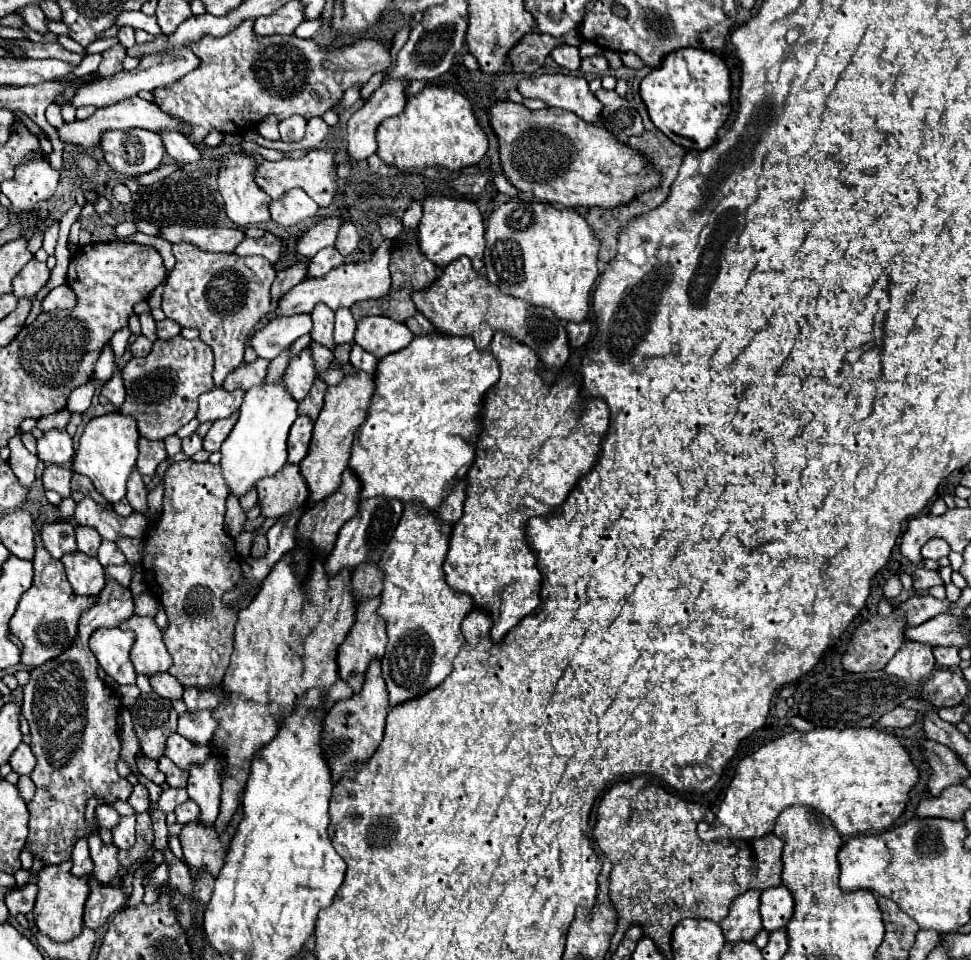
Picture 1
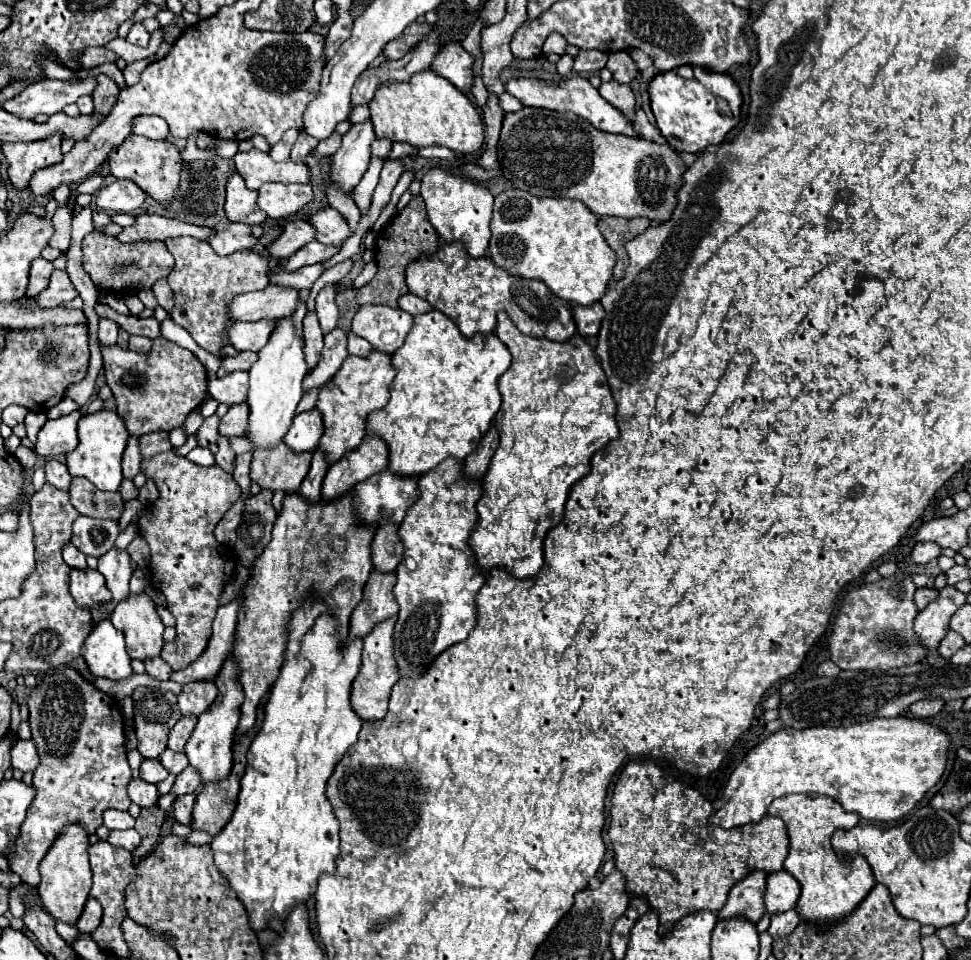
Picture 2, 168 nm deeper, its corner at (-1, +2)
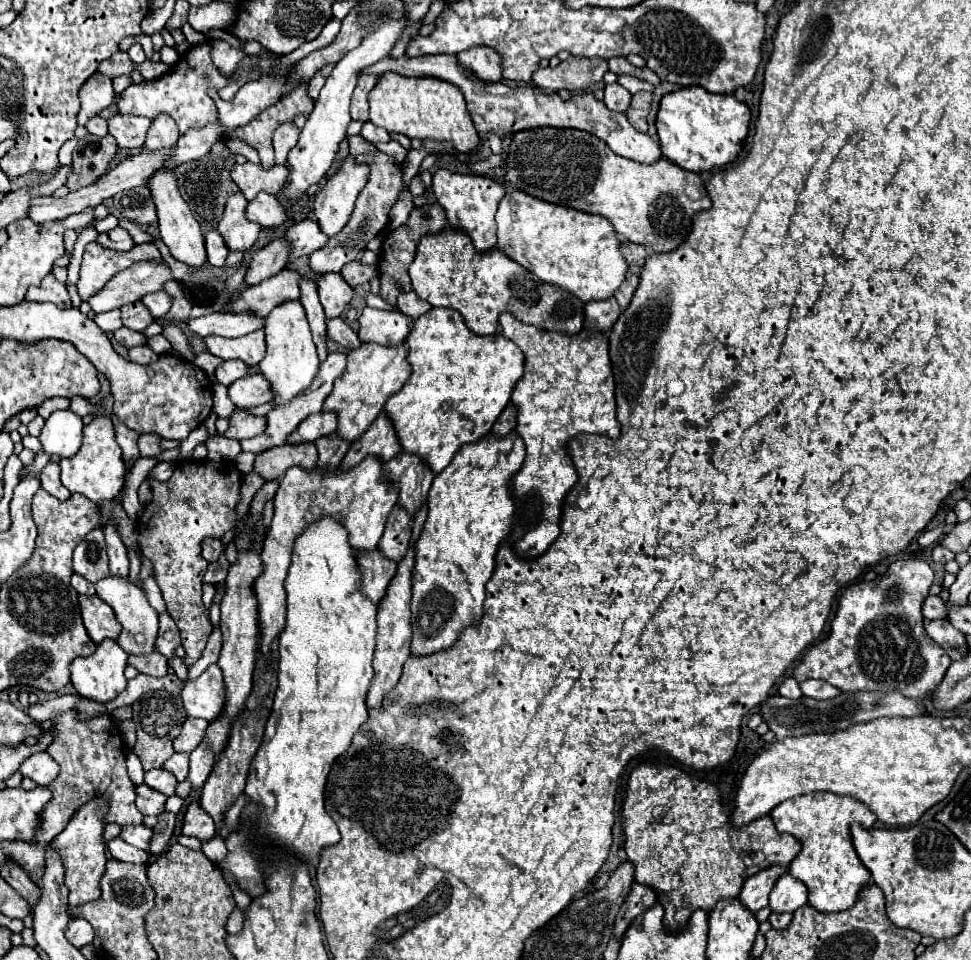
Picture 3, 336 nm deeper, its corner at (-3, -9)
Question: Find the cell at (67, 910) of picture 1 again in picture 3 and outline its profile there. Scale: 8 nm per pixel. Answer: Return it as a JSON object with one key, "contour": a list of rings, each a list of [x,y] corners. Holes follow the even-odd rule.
{"contour":[[[96,797],[84,803],[82,809],[74,813],[66,829],[52,841],[52,847],[62,855],[66,869],[66,887],[70,889],[70,907],[96,901],[100,897],[100,879],[106,865],[106,843],[104,843],[104,827],[106,827],[106,811],[108,801],[104,797]]]}

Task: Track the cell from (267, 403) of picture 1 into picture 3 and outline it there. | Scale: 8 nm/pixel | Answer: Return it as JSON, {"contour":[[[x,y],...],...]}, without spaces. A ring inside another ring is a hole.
{"contour":[[[290,299],[282,305],[278,305],[274,311],[270,311],[270,315],[266,315],[264,319],[264,331],[266,331],[266,357],[260,361],[260,369],[262,375],[270,381],[272,389],[274,389],[274,405],[282,405],[288,403],[292,397],[296,397],[298,393],[302,393],[312,379],[318,373],[318,353],[312,341],[312,333],[306,321],[306,313],[304,307],[298,299]]]}

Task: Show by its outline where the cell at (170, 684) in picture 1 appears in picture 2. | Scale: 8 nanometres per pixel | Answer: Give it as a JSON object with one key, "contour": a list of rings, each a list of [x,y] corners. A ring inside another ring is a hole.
{"contour":[[[160,656],[144,660],[144,666],[146,666],[146,672],[156,680],[170,680],[172,676],[172,668]]]}

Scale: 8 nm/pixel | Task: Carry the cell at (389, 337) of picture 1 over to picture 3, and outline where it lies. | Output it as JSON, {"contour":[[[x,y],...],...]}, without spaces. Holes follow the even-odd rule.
{"contour":[[[364,307],[360,315],[360,341],[374,341],[380,345],[402,343],[412,327],[412,319],[400,311],[380,311],[374,307]]]}

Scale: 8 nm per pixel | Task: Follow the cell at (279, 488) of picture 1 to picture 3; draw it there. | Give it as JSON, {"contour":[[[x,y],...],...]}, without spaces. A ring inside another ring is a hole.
{"contour":[[[296,443],[296,445],[282,445],[272,447],[256,457],[254,471],[258,471],[266,481],[280,479],[284,471],[292,465],[298,465],[302,469],[314,467],[318,461],[318,451],[314,443]]]}

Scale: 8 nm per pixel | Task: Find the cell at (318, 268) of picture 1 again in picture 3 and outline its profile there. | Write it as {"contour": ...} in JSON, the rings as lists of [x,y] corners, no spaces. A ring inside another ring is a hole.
{"contour":[[[284,269],[272,279],[266,279],[254,287],[248,287],[230,303],[230,313],[242,313],[242,311],[254,311],[258,317],[266,317],[276,305],[288,301],[288,299],[298,299],[300,289],[298,289],[300,275],[292,269]]]}

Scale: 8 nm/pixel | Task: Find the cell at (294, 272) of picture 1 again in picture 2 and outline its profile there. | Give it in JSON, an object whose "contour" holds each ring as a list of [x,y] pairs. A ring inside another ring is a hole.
{"contour":[[[312,240],[310,244],[306,244],[304,248],[300,248],[298,252],[294,252],[288,262],[284,264],[284,270],[286,272],[296,272],[298,268],[302,266],[310,266],[310,264],[316,264],[320,260],[328,260],[332,258],[340,248],[334,248],[334,246],[324,246],[316,240]]]}

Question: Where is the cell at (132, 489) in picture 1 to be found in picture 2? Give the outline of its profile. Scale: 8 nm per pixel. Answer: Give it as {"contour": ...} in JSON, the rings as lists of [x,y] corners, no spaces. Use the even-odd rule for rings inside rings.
{"contour":[[[130,436],[126,452],[124,452],[124,458],[122,458],[124,478],[134,480],[134,476],[140,472],[140,462],[142,462],[142,456],[140,456],[140,448],[138,448],[138,438]]]}

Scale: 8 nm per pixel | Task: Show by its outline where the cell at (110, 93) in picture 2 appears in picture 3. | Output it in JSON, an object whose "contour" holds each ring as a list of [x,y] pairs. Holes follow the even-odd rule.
{"contour":[[[112,135],[106,137],[84,137],[78,141],[72,159],[72,171],[66,179],[66,187],[70,191],[78,191],[82,187],[94,185],[108,169],[114,159],[118,145]]]}

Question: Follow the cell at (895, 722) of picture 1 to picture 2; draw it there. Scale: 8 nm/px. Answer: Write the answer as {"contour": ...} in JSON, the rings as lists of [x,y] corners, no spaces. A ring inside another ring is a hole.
{"contour":[[[920,700],[916,704],[912,704],[912,708],[908,708],[908,716],[912,718],[930,718],[934,714],[938,714],[942,710],[944,702],[942,700]]]}

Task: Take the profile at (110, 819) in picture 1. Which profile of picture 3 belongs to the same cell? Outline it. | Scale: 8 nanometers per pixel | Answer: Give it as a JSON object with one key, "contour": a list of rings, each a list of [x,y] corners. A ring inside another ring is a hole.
{"contour":[[[128,825],[128,827],[122,827],[122,833],[120,833],[120,837],[126,843],[130,843],[130,845],[142,849],[142,851],[150,851],[150,839],[152,839],[152,835],[154,835],[154,831],[144,827],[144,825],[136,825],[136,827]]]}

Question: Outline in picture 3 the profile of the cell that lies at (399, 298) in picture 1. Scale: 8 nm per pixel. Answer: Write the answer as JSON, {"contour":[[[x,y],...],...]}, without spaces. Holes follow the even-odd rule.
{"contour":[[[438,203],[434,205],[426,205],[426,207],[420,207],[420,209],[412,209],[408,221],[394,229],[386,239],[384,239],[384,245],[382,245],[382,253],[378,257],[378,271],[380,271],[380,297],[388,303],[396,303],[396,297],[400,293],[408,293],[412,291],[412,285],[410,285],[410,275],[408,275],[408,267],[414,259],[414,253],[416,253],[416,247],[418,247],[418,241],[420,237],[424,235],[432,235],[434,231],[442,231],[444,227],[448,225],[448,219],[446,219],[446,213],[442,211],[442,207]]]}

